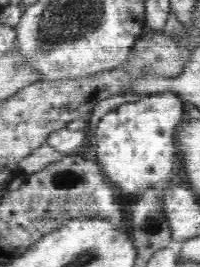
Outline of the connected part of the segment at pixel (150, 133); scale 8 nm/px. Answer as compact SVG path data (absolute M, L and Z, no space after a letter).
M155 93L142 96L138 102L125 102L99 120L95 138L97 142L95 161L101 166L106 179L110 180L110 183L114 184L120 193L138 194L172 178L174 169L178 168L173 146L173 132L174 127L181 123L184 107L184 100L177 94Z

